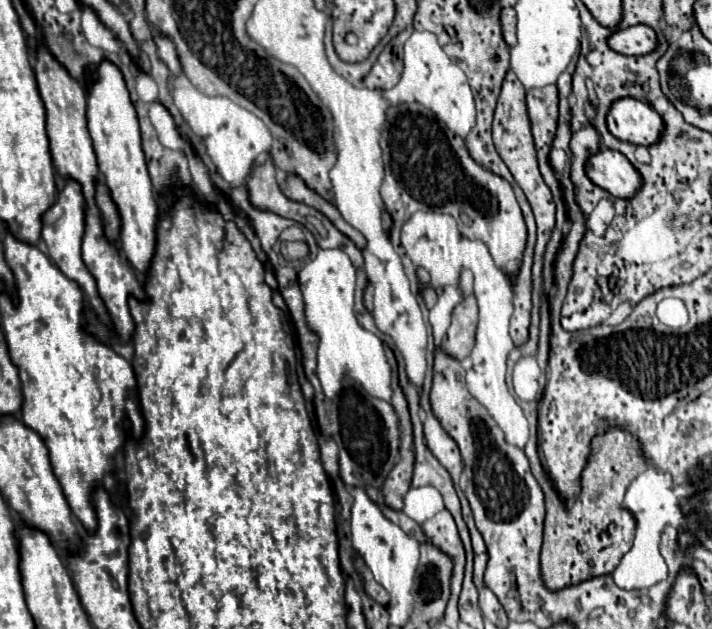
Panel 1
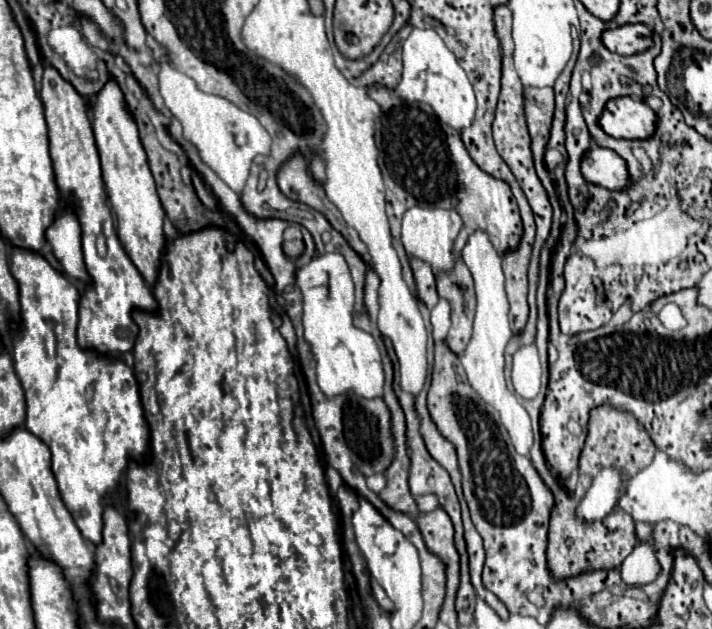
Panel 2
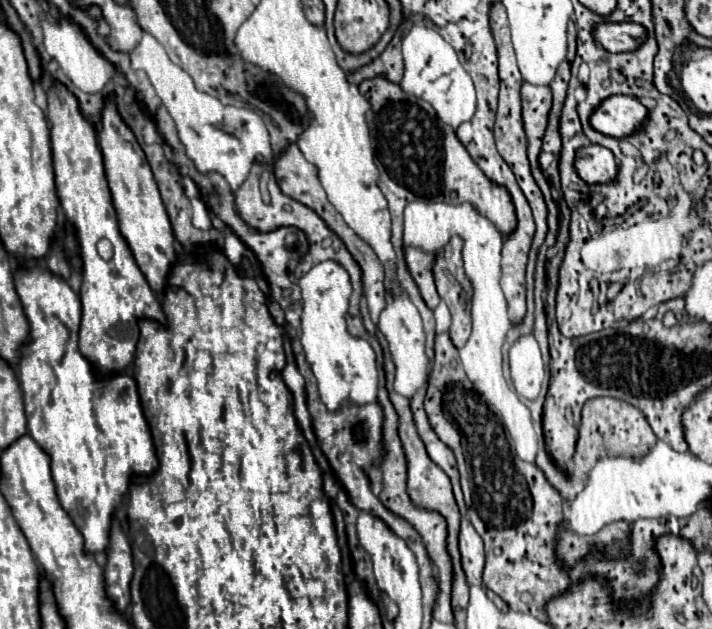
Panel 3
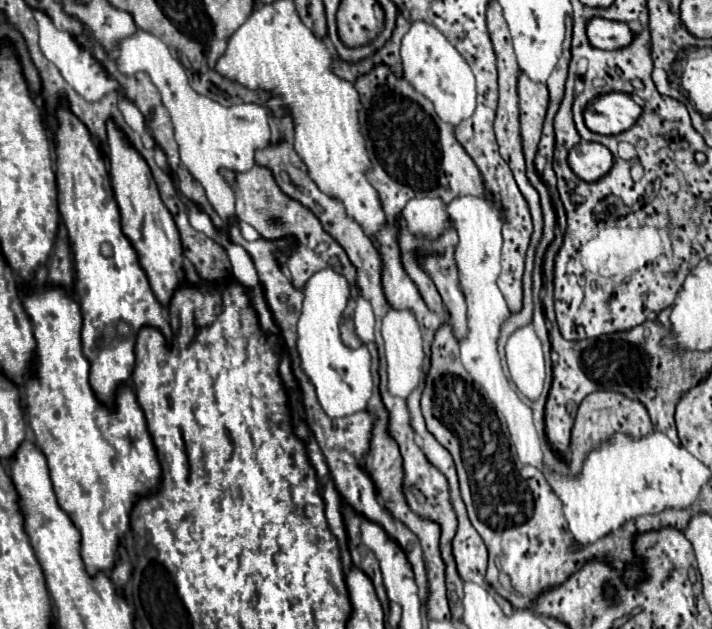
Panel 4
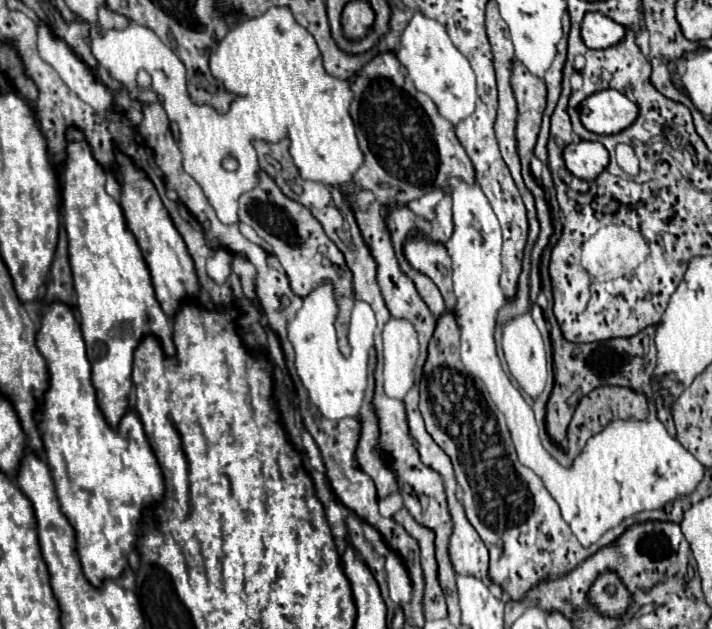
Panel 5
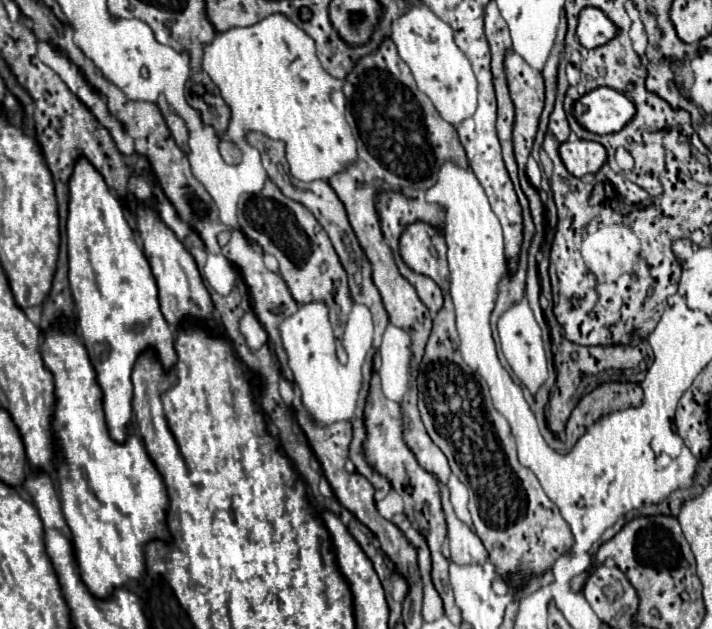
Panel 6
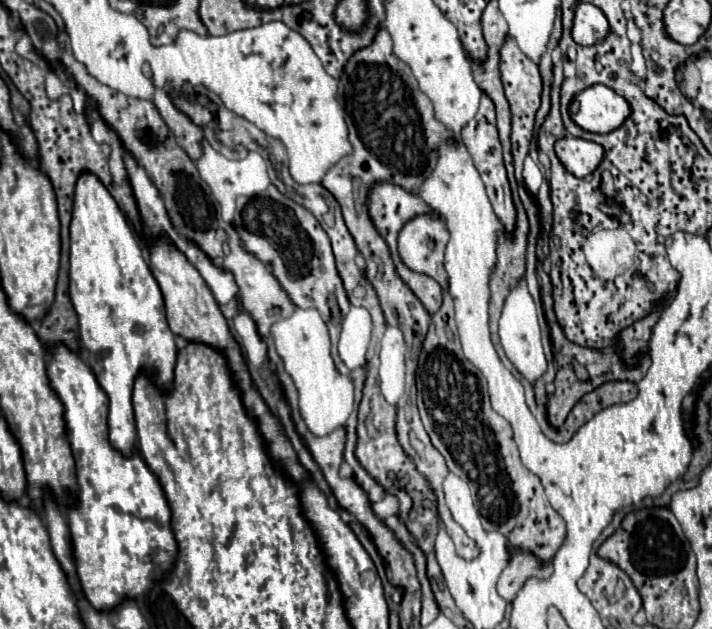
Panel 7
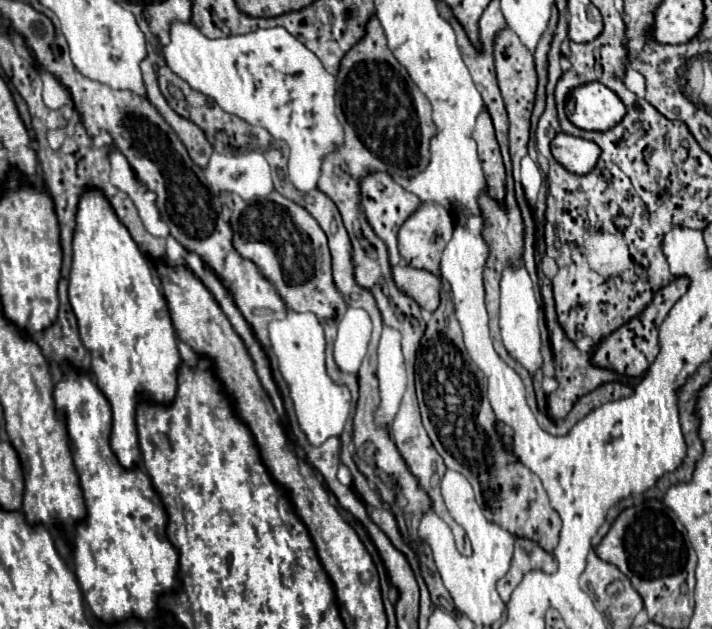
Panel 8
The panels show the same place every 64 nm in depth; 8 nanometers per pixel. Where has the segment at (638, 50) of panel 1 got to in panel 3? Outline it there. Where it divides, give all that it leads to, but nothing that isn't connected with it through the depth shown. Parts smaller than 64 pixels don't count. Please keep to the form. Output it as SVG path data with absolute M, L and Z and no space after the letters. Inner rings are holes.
M600 22L592 30L594 40L608 52L630 52L644 42L644 28L632 22Z

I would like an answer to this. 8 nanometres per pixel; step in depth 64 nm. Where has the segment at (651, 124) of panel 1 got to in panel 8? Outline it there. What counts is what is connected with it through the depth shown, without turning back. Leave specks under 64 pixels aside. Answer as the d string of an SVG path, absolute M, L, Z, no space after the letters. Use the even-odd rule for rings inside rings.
M600 82L582 84L582 86L574 88L570 94L574 98L574 110L568 112L568 120L574 126L582 128L582 130L608 130L608 128L616 126L624 118L624 114L626 114L626 108L624 108L622 100L610 88L606 88Z

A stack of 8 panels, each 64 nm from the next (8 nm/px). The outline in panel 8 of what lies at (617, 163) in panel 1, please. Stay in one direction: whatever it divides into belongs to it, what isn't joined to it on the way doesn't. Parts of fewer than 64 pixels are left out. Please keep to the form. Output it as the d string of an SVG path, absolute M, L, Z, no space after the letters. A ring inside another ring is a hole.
M558 132L552 140L552 154L566 170L574 174L588 174L600 156L600 148L590 140Z

